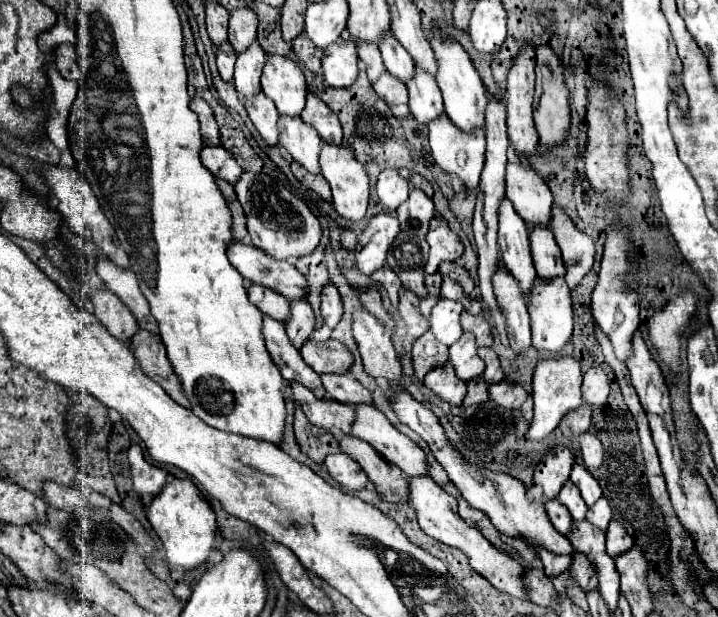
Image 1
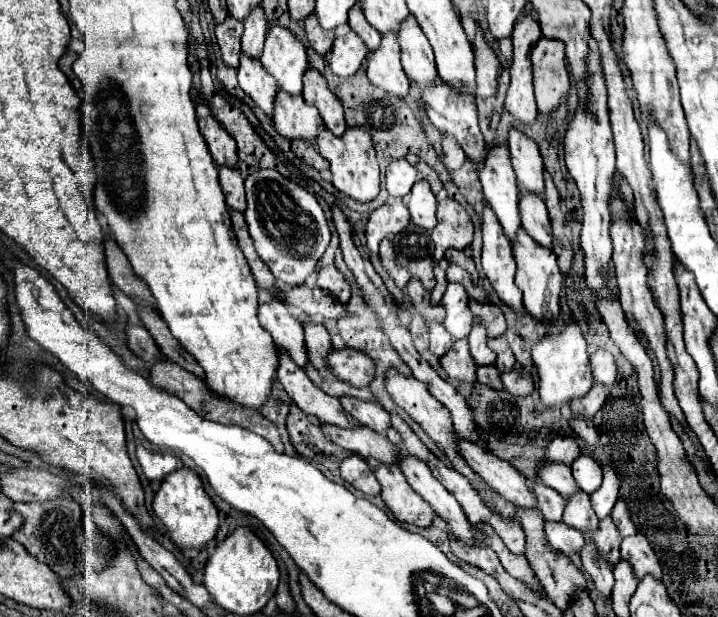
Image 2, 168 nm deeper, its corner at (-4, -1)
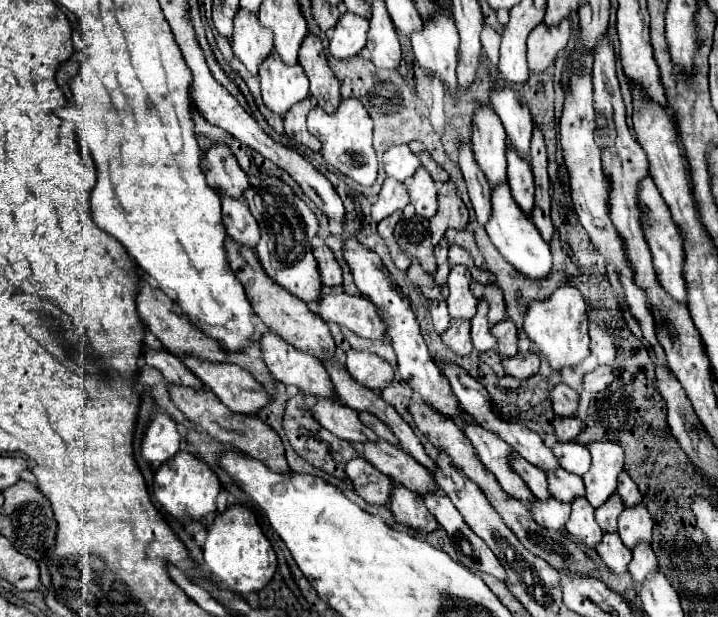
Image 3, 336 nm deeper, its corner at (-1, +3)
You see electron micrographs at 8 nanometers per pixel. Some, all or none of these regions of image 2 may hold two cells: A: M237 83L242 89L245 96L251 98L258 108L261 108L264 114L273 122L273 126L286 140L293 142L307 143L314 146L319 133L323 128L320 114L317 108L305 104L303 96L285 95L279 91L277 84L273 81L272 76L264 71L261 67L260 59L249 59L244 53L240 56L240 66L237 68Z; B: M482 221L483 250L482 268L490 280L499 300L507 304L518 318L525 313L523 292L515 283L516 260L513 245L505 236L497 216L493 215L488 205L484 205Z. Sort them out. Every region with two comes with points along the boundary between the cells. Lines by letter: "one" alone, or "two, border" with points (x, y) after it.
A: two, border (279, 91), (275, 95), (273, 114), (270, 119)
B: one

